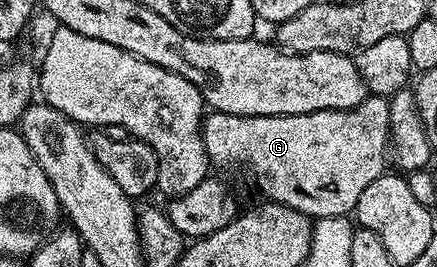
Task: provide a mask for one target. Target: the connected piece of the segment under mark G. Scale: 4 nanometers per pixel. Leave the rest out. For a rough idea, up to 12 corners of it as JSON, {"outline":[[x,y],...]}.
{"outline":[[389,99],[232,115],[214,164],[316,221],[386,174]]}

